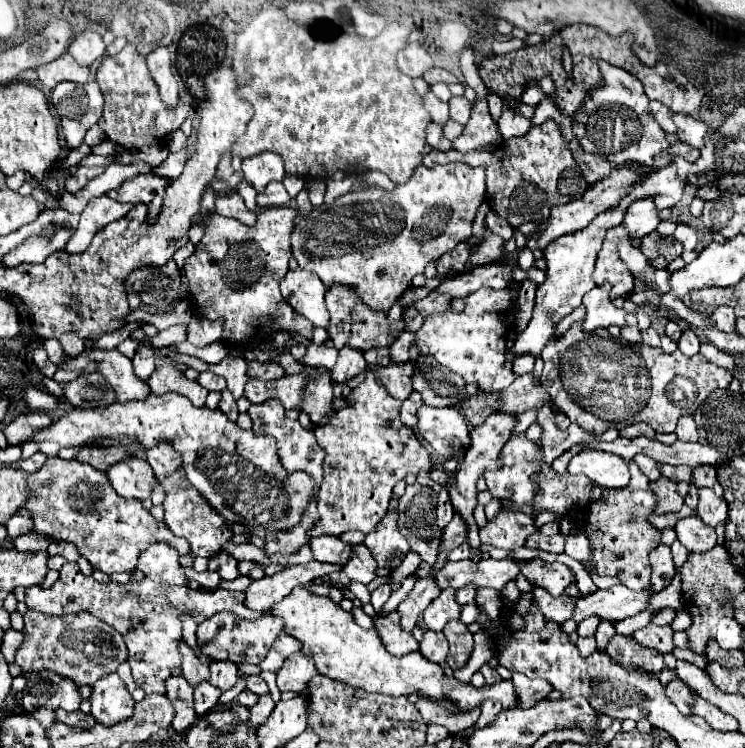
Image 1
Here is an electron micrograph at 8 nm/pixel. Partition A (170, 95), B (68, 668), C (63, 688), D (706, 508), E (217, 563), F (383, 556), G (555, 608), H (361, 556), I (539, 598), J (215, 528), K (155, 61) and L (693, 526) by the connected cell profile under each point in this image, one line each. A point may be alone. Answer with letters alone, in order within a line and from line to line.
A K
B
C
D
E
F
G I
H
J
L

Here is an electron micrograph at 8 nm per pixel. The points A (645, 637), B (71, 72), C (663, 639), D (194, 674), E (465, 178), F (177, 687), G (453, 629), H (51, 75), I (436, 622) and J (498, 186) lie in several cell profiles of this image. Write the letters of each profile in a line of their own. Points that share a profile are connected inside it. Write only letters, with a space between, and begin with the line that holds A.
A C
B H
D
E
F
G
I
J

